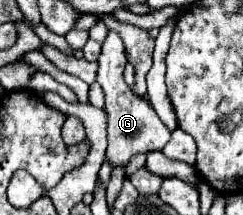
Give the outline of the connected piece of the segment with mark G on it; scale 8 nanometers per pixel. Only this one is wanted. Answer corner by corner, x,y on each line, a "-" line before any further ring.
117,33
107,35
103,43
103,51
99,55
99,71
97,71
97,83
103,87
105,93
105,113
107,113
107,157
113,167
127,165
129,159
137,153
149,153
149,151
161,151
165,147
165,141
169,141
171,133
161,123
157,113
147,101
141,101
137,95
133,95
131,87
123,81
123,69
127,65
125,59
125,45

